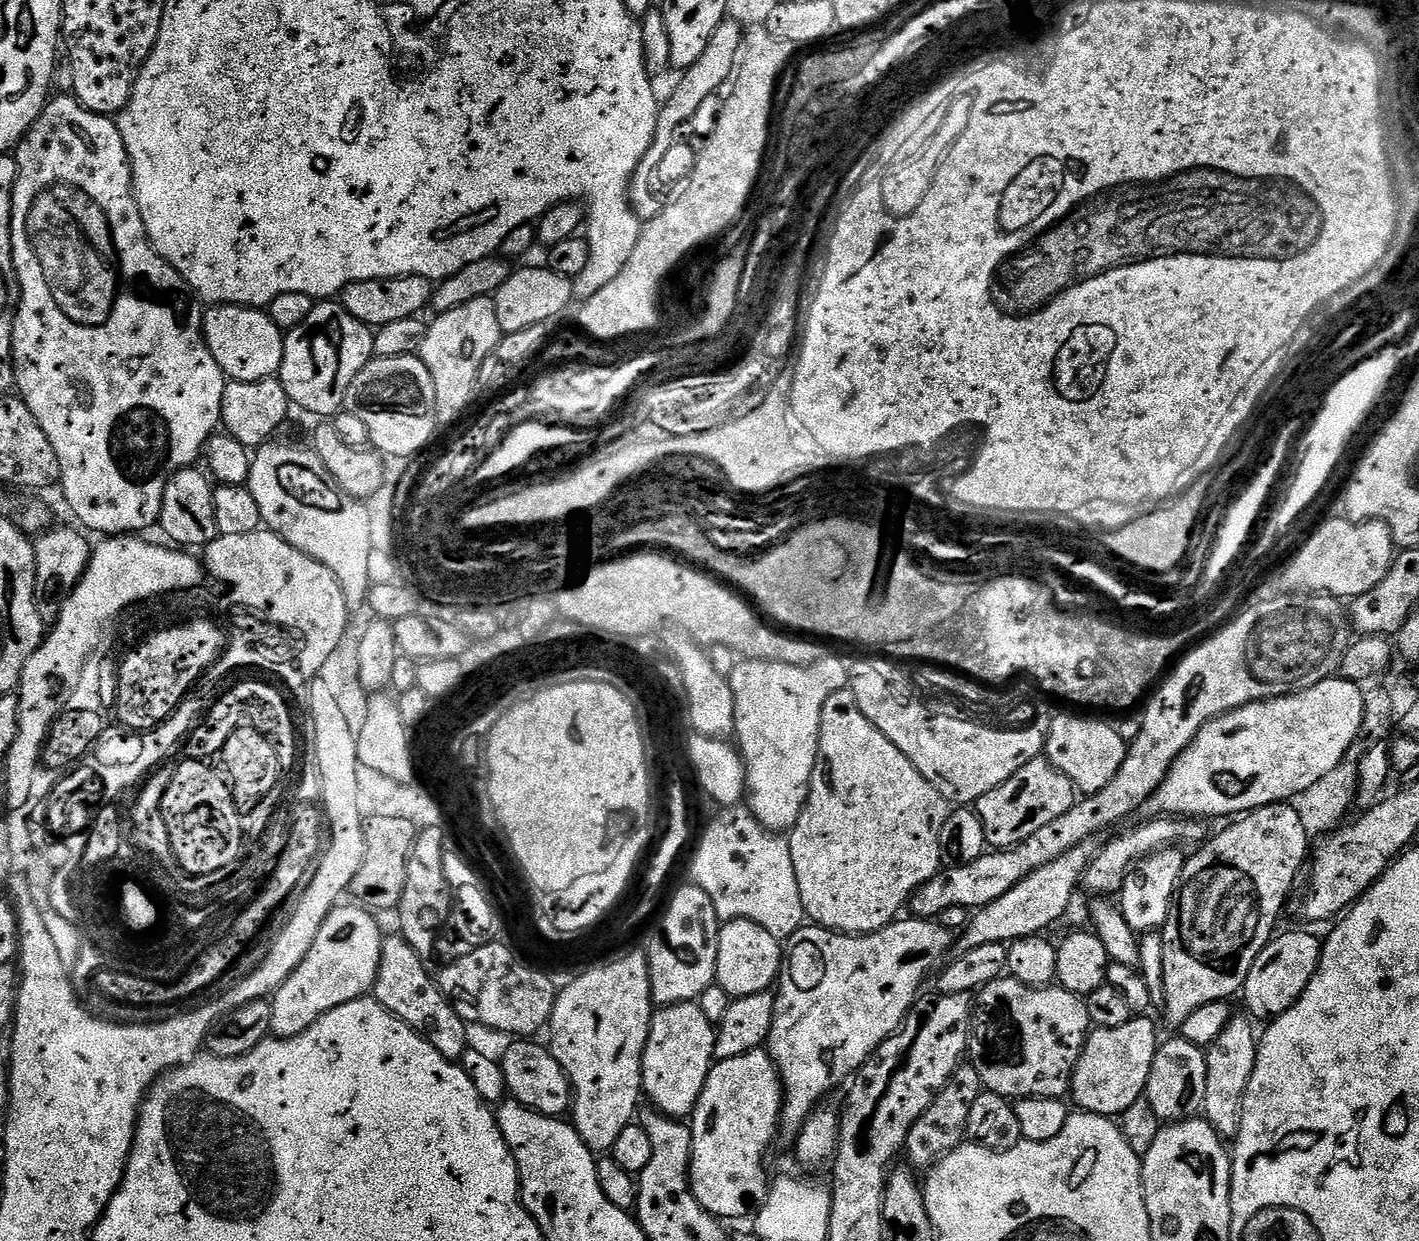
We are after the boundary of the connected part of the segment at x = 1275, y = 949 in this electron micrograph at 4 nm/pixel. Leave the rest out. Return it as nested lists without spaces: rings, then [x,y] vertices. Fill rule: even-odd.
[[[1282,932],[1273,935],[1262,954],[1254,958],[1250,974],[1246,974],[1242,999],[1248,1007],[1247,1015],[1256,1022],[1271,1022],[1286,1014],[1286,1010],[1290,1010],[1290,1006],[1294,1006],[1294,1002],[1302,998],[1302,990],[1310,986],[1310,978],[1314,978],[1318,970],[1321,937],[1316,937],[1312,932]]]

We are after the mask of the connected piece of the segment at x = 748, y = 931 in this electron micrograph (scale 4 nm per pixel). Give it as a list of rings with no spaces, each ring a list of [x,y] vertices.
[[[730,920],[721,927],[716,983],[730,998],[769,991],[777,983],[781,971],[782,944],[773,934],[750,920]]]

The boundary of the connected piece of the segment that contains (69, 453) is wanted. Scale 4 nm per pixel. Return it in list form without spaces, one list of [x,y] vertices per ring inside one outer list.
[[[71,94],[53,95],[45,104],[39,118],[32,123],[31,130],[16,145],[14,159],[16,181],[12,191],[12,253],[16,283],[20,289],[12,335],[15,391],[30,410],[30,414],[34,414],[38,426],[42,426],[42,434],[50,438],[54,454],[58,454],[58,484],[59,487],[64,487],[64,500],[72,507],[73,514],[81,520],[79,523],[89,533],[104,532],[100,534],[108,538],[143,534],[147,527],[158,524],[168,479],[184,468],[193,467],[199,456],[201,459],[206,445],[222,424],[220,411],[226,377],[218,362],[214,362],[214,354],[210,354],[208,343],[204,340],[204,312],[201,301],[184,281],[182,274],[178,274],[178,270],[174,270],[170,262],[157,254],[152,243],[148,241],[136,195],[132,192],[132,163],[113,117],[100,116],[96,112],[86,110]]]

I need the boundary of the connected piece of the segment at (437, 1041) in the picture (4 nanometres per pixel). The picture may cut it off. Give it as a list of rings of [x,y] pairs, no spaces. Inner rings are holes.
[[[399,934],[384,936],[384,945],[380,955],[380,965],[376,975],[374,998],[386,1010],[390,1010],[399,1020],[406,1022],[410,1027],[429,1040],[442,1054],[442,1058],[453,1062],[464,1059],[465,1052],[470,1047],[468,1041],[469,1025],[452,1009],[452,1003],[440,993],[440,987],[435,982],[429,965],[422,962],[422,958],[406,942],[406,938]]]

